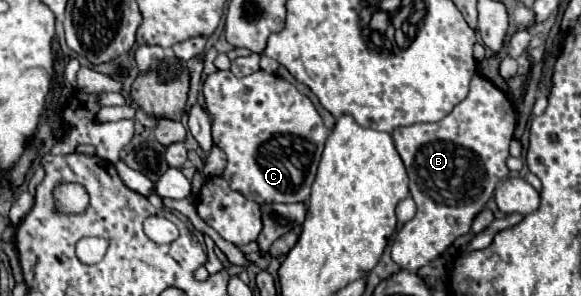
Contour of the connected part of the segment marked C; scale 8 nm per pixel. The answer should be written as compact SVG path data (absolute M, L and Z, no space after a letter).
M217 70L207 76L205 86L205 106L211 114L211 128L215 146L227 154L227 166L223 178L235 192L241 192L247 200L265 202L305 202L311 194L311 184L317 176L317 164L329 130L325 128L313 102L301 94L291 82L277 74L257 70L249 76L237 78L229 70Z

